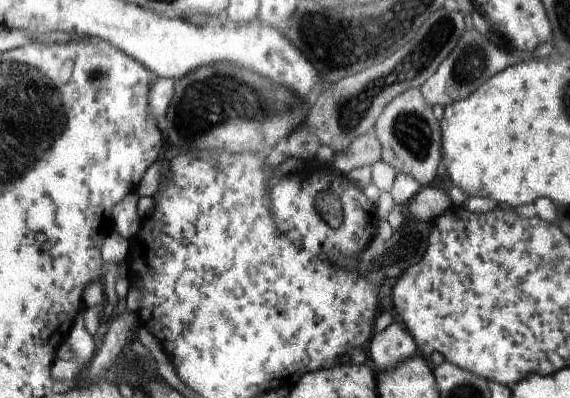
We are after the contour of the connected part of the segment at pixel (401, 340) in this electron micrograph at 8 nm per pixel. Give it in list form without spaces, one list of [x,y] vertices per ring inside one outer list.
[[[391,323],[385,331],[373,335],[366,350],[378,374],[393,369],[416,355],[417,345],[411,335],[399,325]]]

